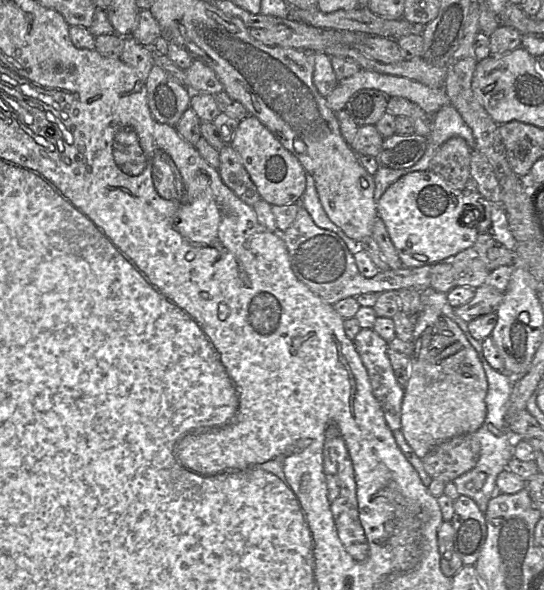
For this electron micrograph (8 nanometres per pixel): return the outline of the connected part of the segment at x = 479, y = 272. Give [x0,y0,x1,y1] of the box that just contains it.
[449,247,490,289]

